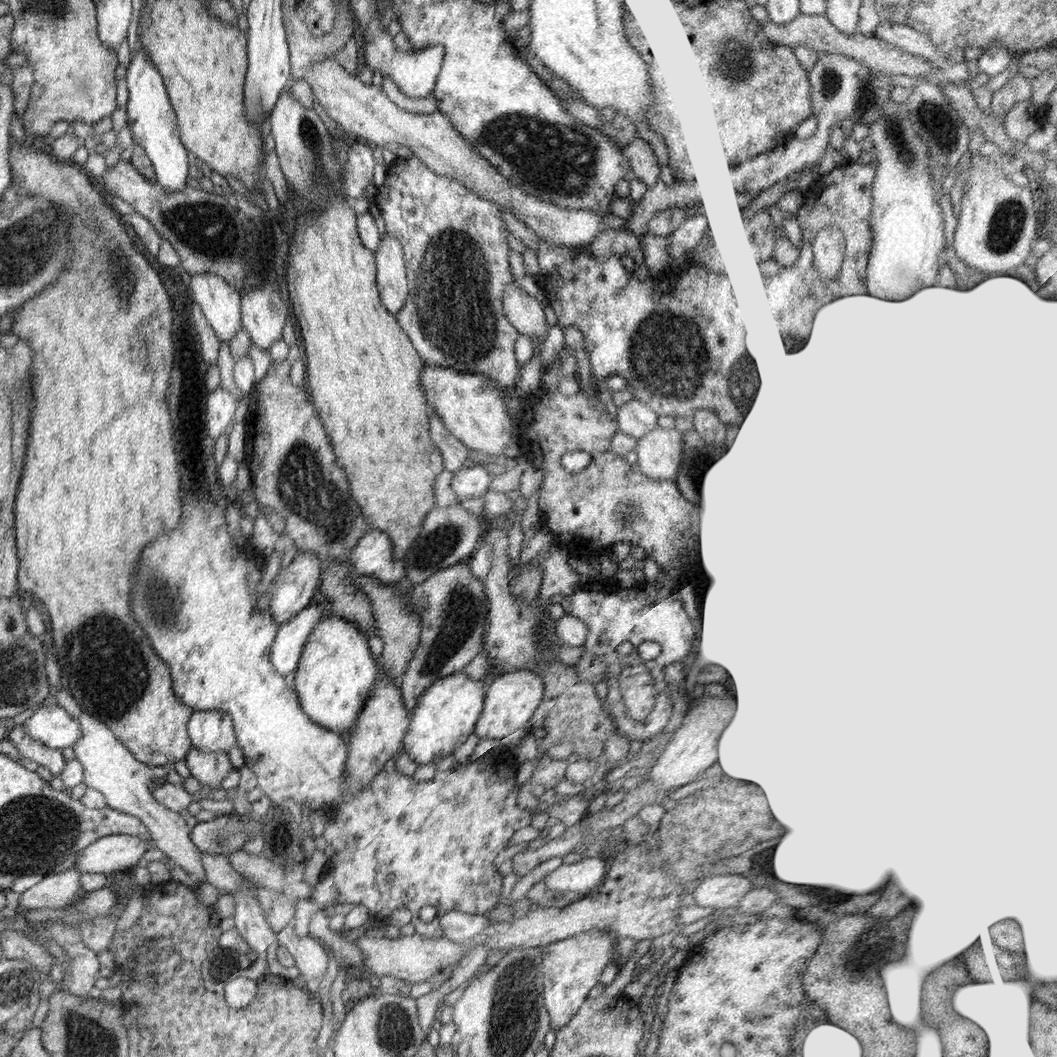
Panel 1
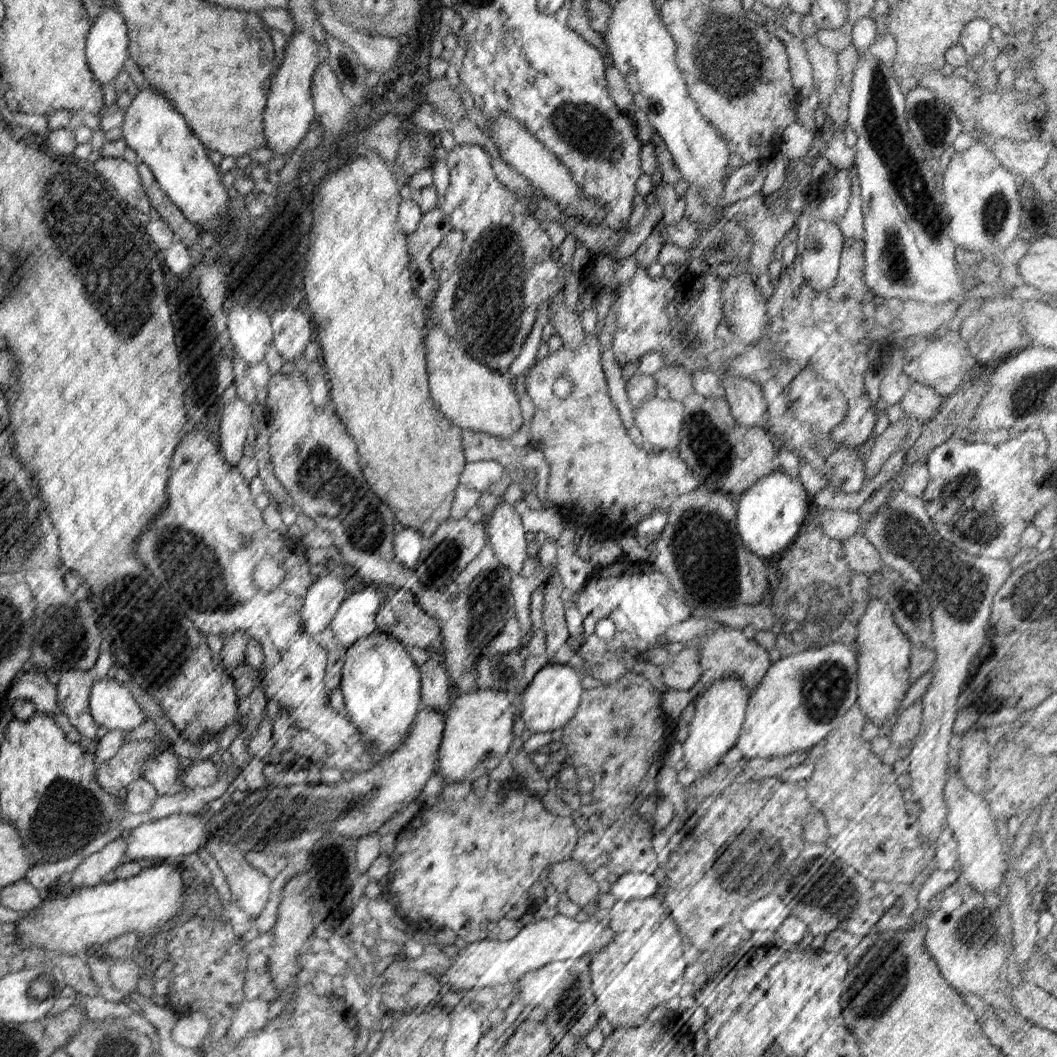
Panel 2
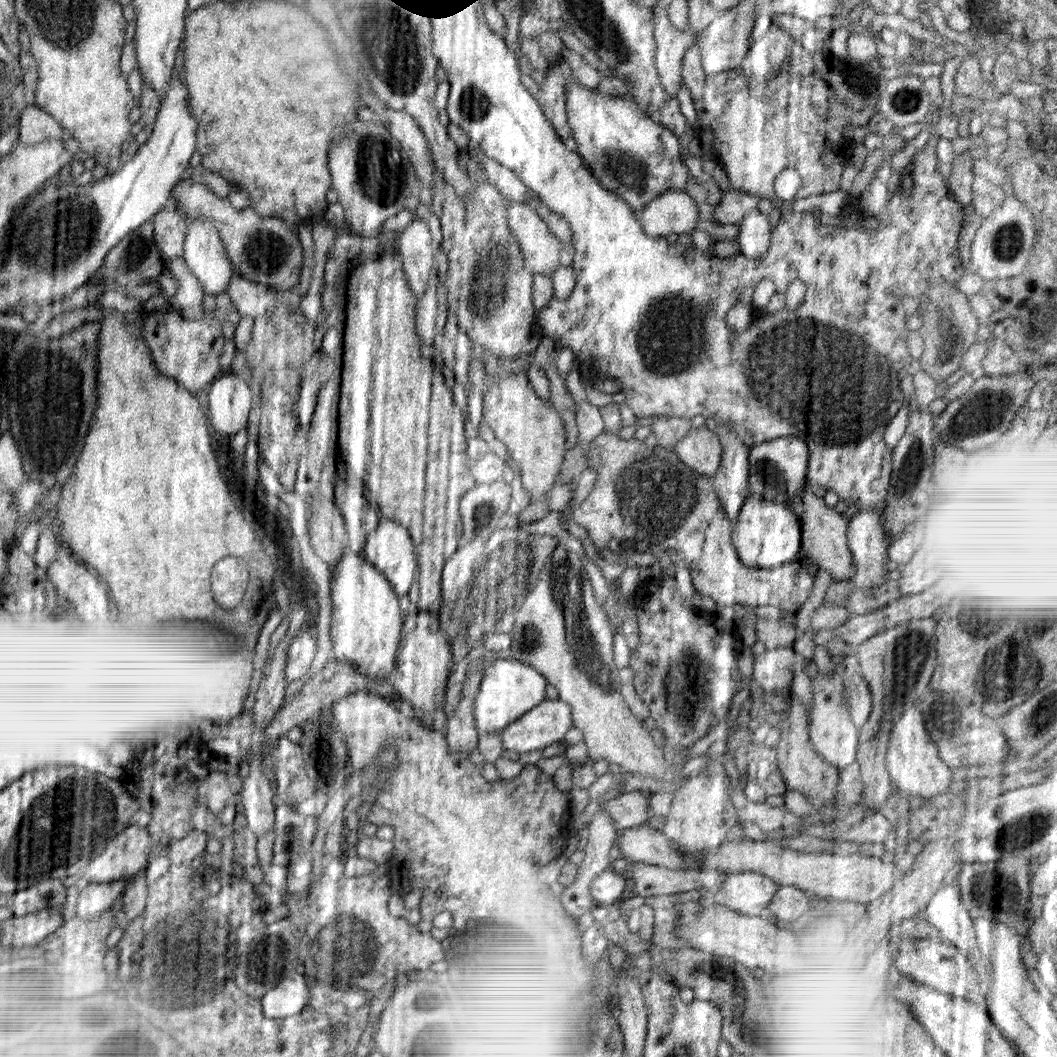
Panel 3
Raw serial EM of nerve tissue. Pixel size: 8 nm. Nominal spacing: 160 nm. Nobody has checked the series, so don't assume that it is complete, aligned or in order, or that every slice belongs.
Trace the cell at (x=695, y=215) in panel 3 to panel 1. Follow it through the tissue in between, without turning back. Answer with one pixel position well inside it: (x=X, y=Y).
(x=367, y=112)

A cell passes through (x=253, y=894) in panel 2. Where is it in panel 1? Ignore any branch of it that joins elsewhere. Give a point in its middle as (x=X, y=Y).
(x=111, y=768)

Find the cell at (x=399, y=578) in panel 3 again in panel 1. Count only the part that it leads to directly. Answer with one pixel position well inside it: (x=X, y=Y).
(x=372, y=554)

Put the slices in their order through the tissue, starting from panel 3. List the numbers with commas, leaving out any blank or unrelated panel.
3, 1, 2

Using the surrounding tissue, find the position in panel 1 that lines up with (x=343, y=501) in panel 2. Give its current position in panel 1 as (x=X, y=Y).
(x=318, y=504)

